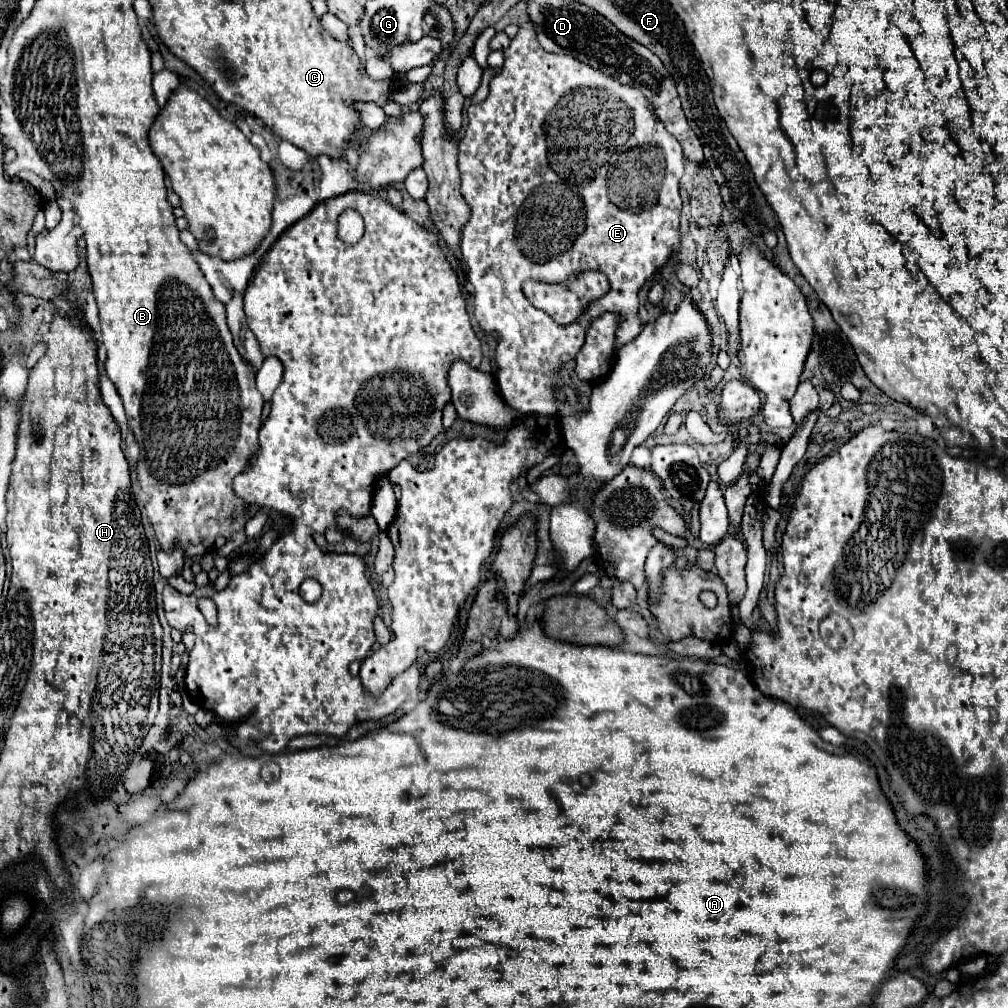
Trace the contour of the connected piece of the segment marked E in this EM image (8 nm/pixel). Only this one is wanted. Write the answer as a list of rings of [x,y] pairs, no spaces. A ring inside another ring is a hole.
[[[521,27],[503,53],[503,69],[491,79],[487,99],[477,105],[469,105],[469,123],[458,143],[461,193],[471,207],[471,217],[461,229],[459,247],[463,263],[467,265],[469,281],[475,285],[475,319],[483,331],[499,333],[501,337],[495,351],[499,393],[509,407],[523,415],[553,415],[557,413],[553,391],[557,367],[573,359],[581,349],[587,317],[597,317],[607,311],[621,313],[623,321],[617,331],[617,347],[639,335],[641,321],[637,317],[637,293],[643,283],[667,263],[679,243],[679,179],[683,171],[667,169],[663,155],[651,153],[655,147],[653,133],[657,115],[651,101],[635,87],[621,85],[571,55],[545,51],[537,43],[533,29]],[[577,119],[597,119],[601,125],[577,141]],[[601,127],[615,127],[615,139],[613,135],[601,133]],[[577,179],[585,179],[578,191]],[[583,271],[605,273],[611,289],[601,299],[589,303],[585,313],[565,327],[555,323],[555,319],[545,311],[535,309],[521,289],[527,279],[561,285],[571,275],[579,275]]]

